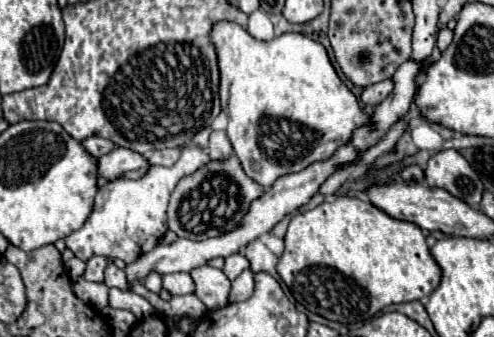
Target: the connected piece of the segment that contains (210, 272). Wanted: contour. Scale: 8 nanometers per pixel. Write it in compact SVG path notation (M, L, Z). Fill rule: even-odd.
M201 266L191 272L191 278L195 282L195 294L209 310L217 310L229 304L231 282L221 270L213 266Z

